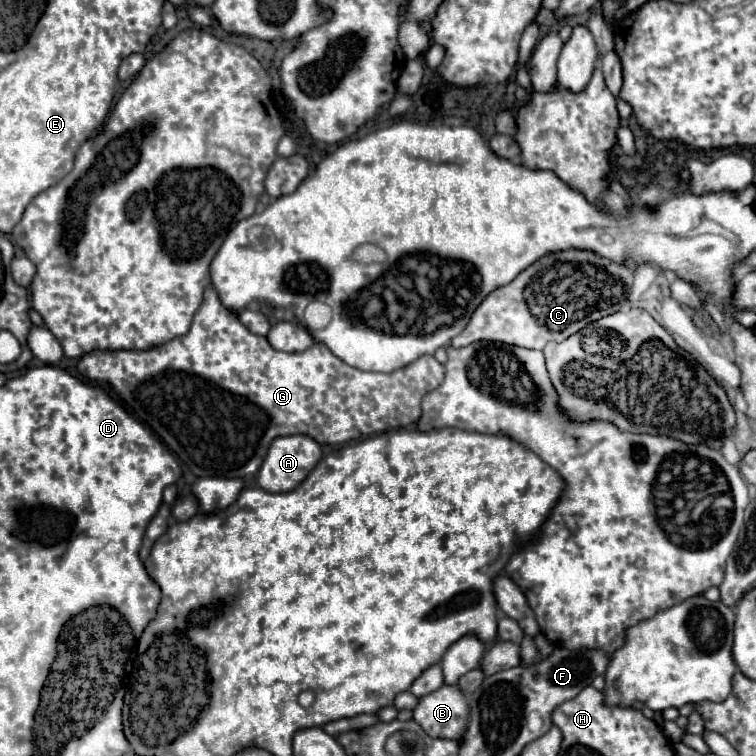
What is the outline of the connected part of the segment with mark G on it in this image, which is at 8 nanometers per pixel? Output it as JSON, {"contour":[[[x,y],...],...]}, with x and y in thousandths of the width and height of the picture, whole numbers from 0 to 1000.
{"contour":[[[276,377],[271,382],[271,390],[269,390],[269,401],[263,406],[263,411],[258,414],[258,422],[253,427],[253,435],[247,443],[242,446],[234,446],[234,448],[226,448],[216,456],[205,456],[205,459],[197,459],[197,462],[173,462],[173,464],[120,464],[115,470],[110,470],[102,480],[102,488],[107,496],[123,501],[123,504],[131,504],[131,507],[144,507],[160,525],[165,541],[181,552],[187,560],[192,560],[194,565],[200,565],[221,589],[229,599],[234,599],[242,612],[247,612],[247,618],[261,628],[261,631],[300,631],[300,634],[321,634],[321,631],[332,631],[343,623],[345,612],[348,612],[348,604],[353,599],[353,591],[356,586],[364,581],[364,578],[372,578],[372,575],[390,575],[390,573],[401,573],[411,581],[417,581],[422,589],[451,589],[451,586],[459,586],[459,583],[467,583],[467,581],[475,581],[480,575],[496,575],[496,573],[509,573],[509,570],[517,570],[517,567],[536,567],[541,565],[544,560],[552,560],[552,554],[557,552],[557,525],[565,520],[565,517],[573,517],[575,512],[581,512],[586,507],[586,496],[589,496],[589,485],[583,480],[578,480],[578,475],[573,470],[560,470],[554,472],[552,478],[536,483],[533,488],[525,488],[525,491],[517,491],[517,493],[496,493],[496,491],[478,491],[472,485],[464,485],[459,483],[456,478],[451,478],[448,472],[443,472],[427,454],[417,454],[411,456],[406,464],[401,467],[377,467],[377,464],[366,464],[356,456],[356,451],[345,443],[337,443],[332,440],[313,419],[313,414],[303,411],[282,377]]]}

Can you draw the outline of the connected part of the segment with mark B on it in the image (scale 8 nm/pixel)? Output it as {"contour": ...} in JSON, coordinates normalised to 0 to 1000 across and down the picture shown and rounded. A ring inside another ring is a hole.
{"contour":[[[602,906],[560,919],[546,938],[546,951],[567,975],[610,978],[618,964],[618,925]]]}

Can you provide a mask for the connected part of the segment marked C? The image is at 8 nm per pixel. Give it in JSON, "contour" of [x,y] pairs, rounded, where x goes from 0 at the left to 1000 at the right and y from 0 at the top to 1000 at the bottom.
{"contour":[[[747,329],[724,335],[692,356],[676,374],[649,385],[626,411],[618,433],[597,448],[599,459],[626,451],[660,451],[671,456],[718,462],[726,451],[745,451],[774,430],[816,414],[837,377],[840,356],[819,351],[784,332]]]}

